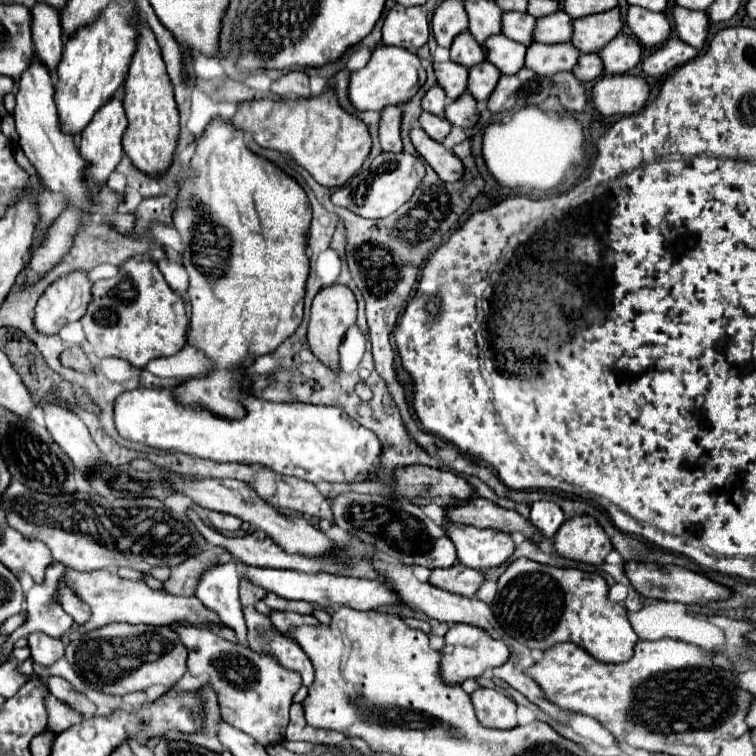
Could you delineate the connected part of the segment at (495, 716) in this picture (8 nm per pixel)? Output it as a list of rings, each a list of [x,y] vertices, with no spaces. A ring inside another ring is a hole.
[[[479,687],[471,693],[475,713],[479,721],[487,727],[495,729],[511,729],[517,727],[517,705],[505,697],[503,693],[487,687]]]

